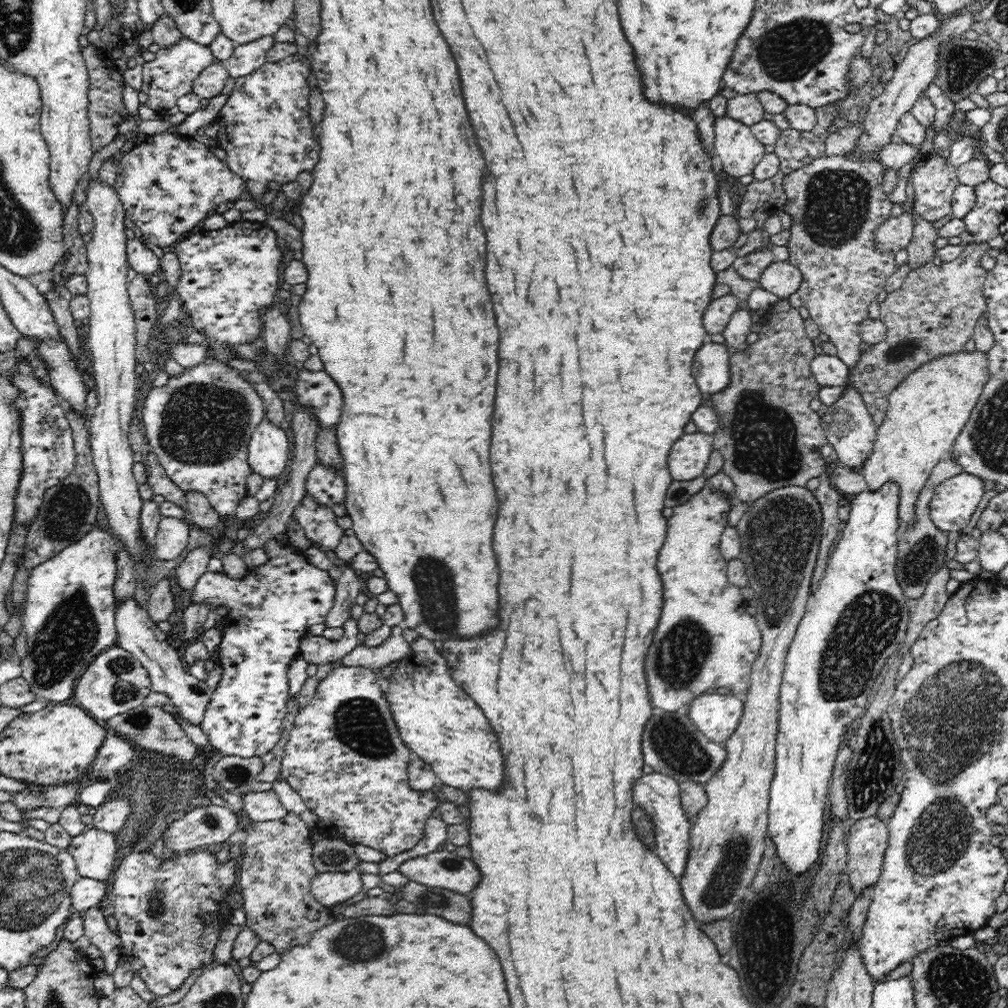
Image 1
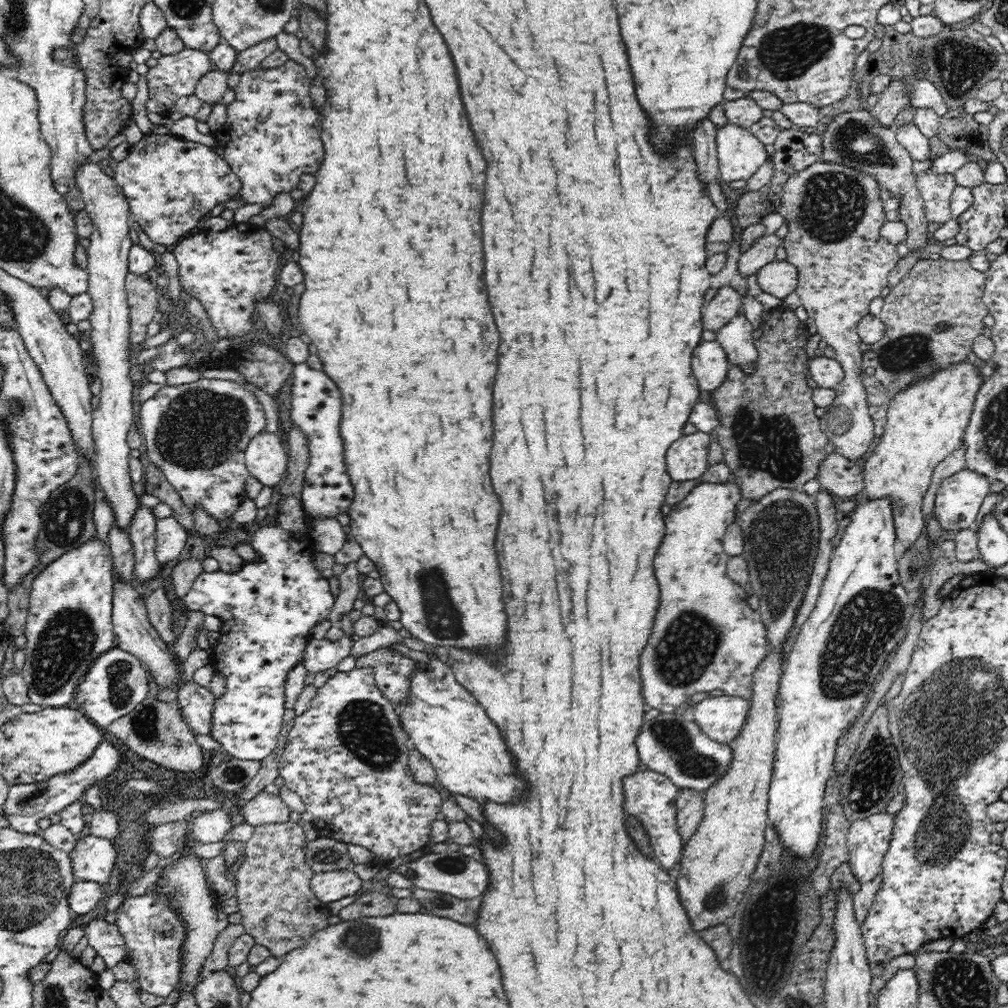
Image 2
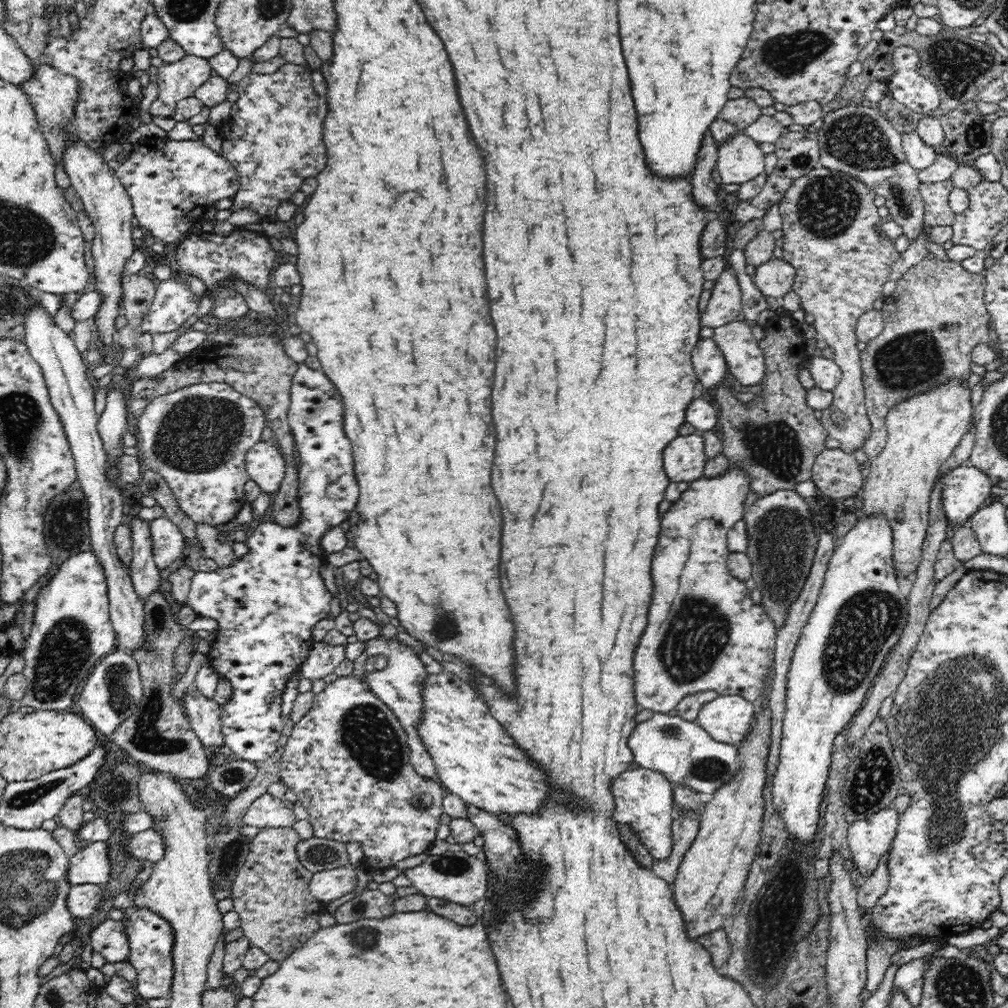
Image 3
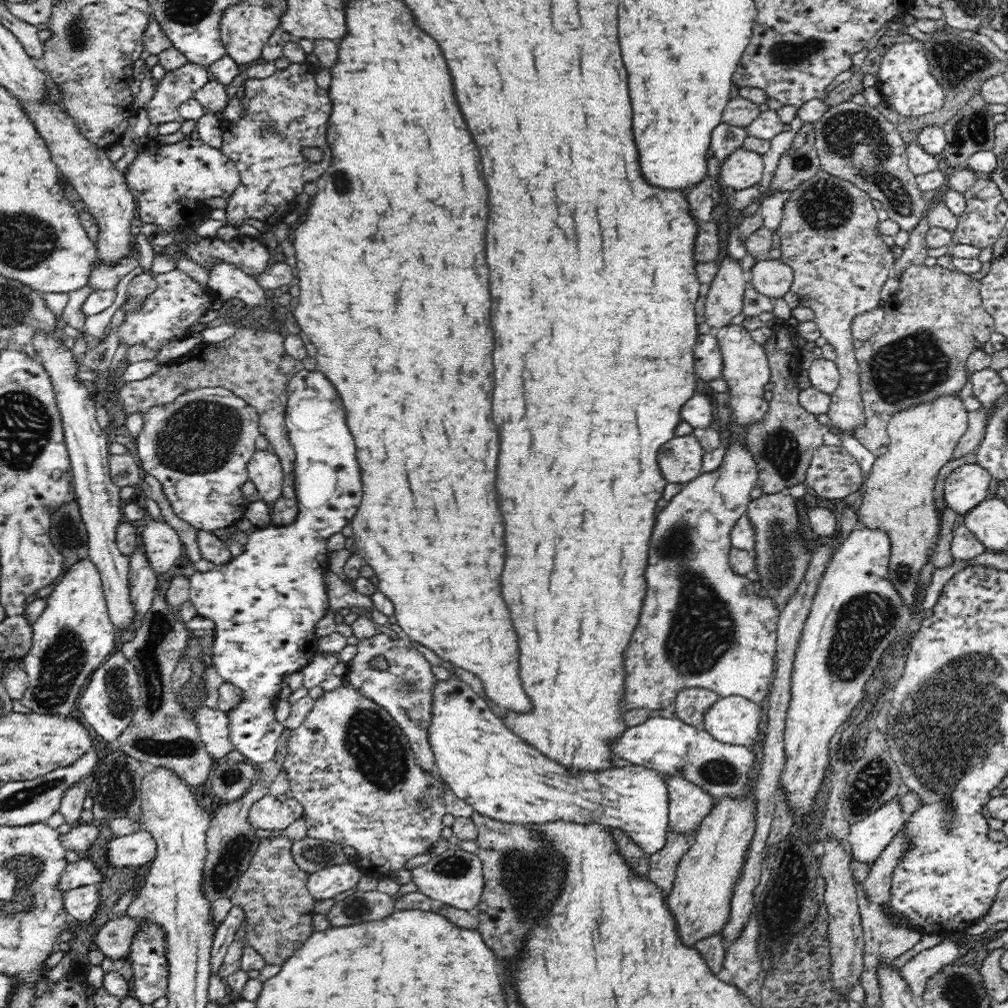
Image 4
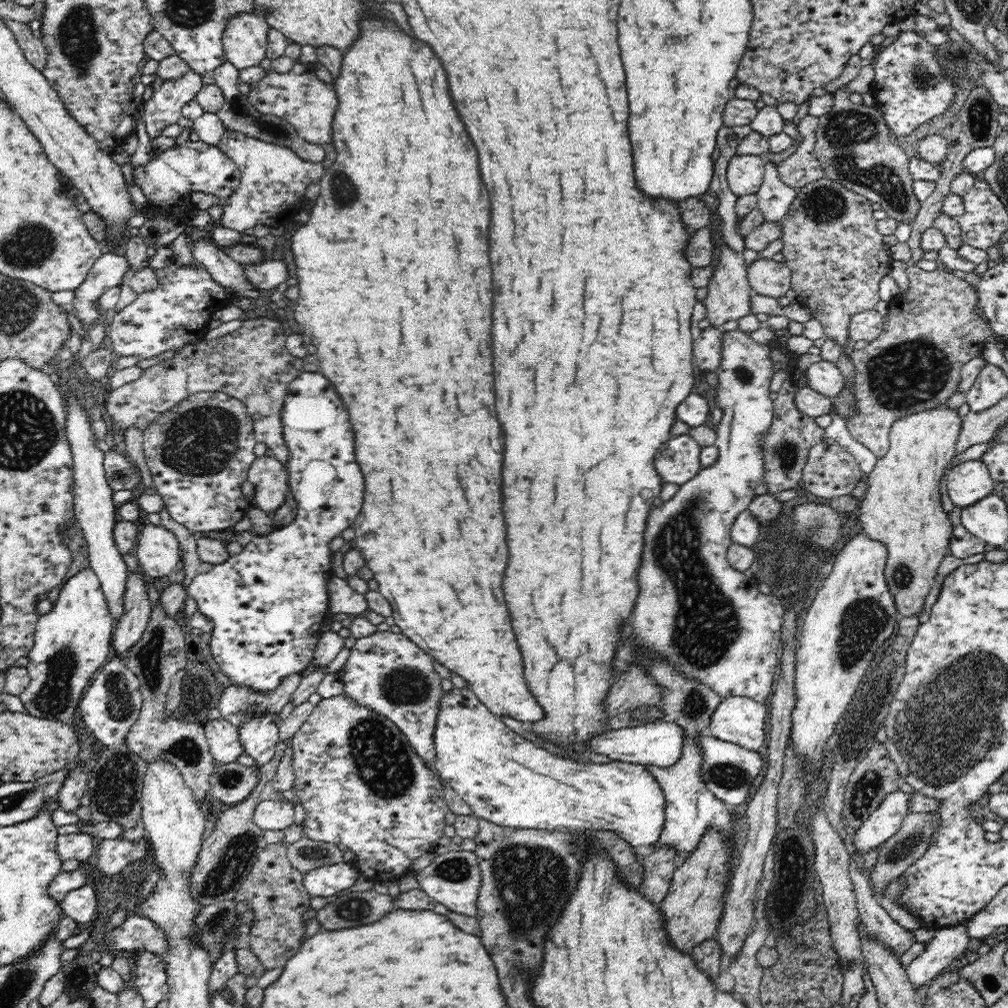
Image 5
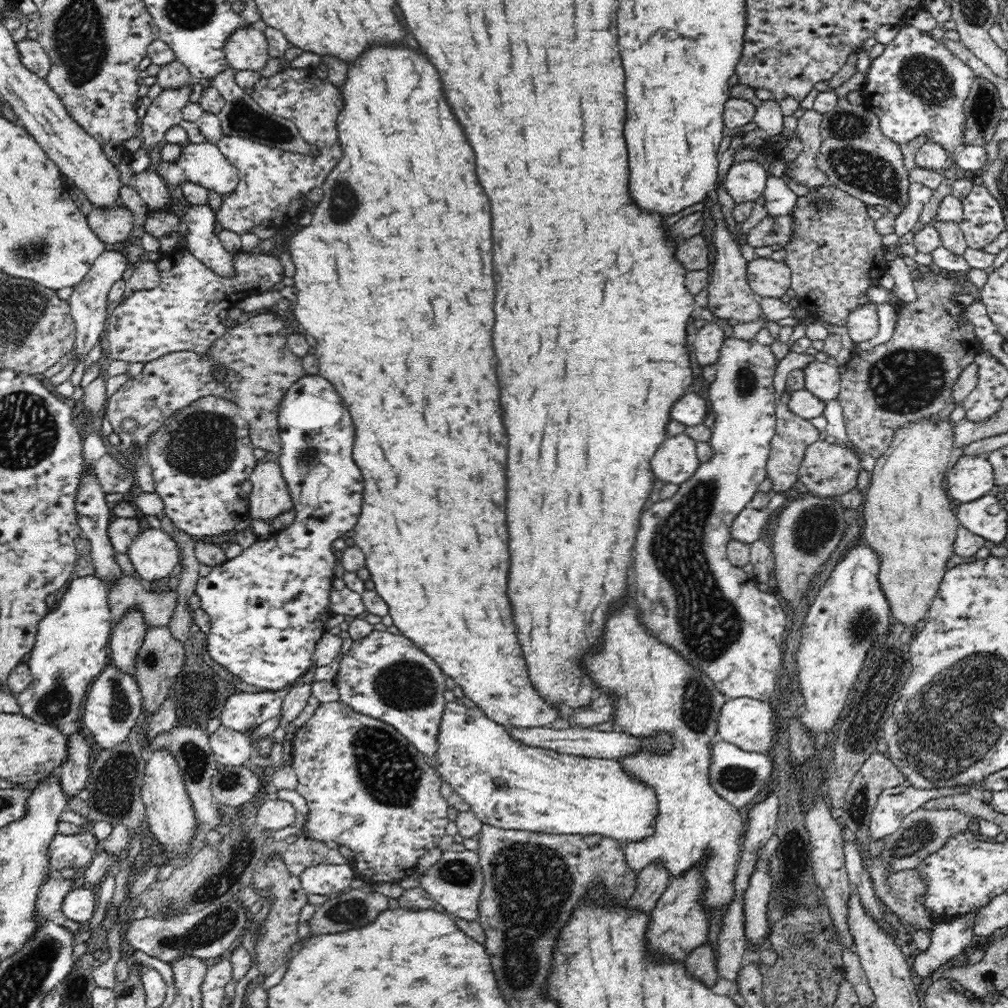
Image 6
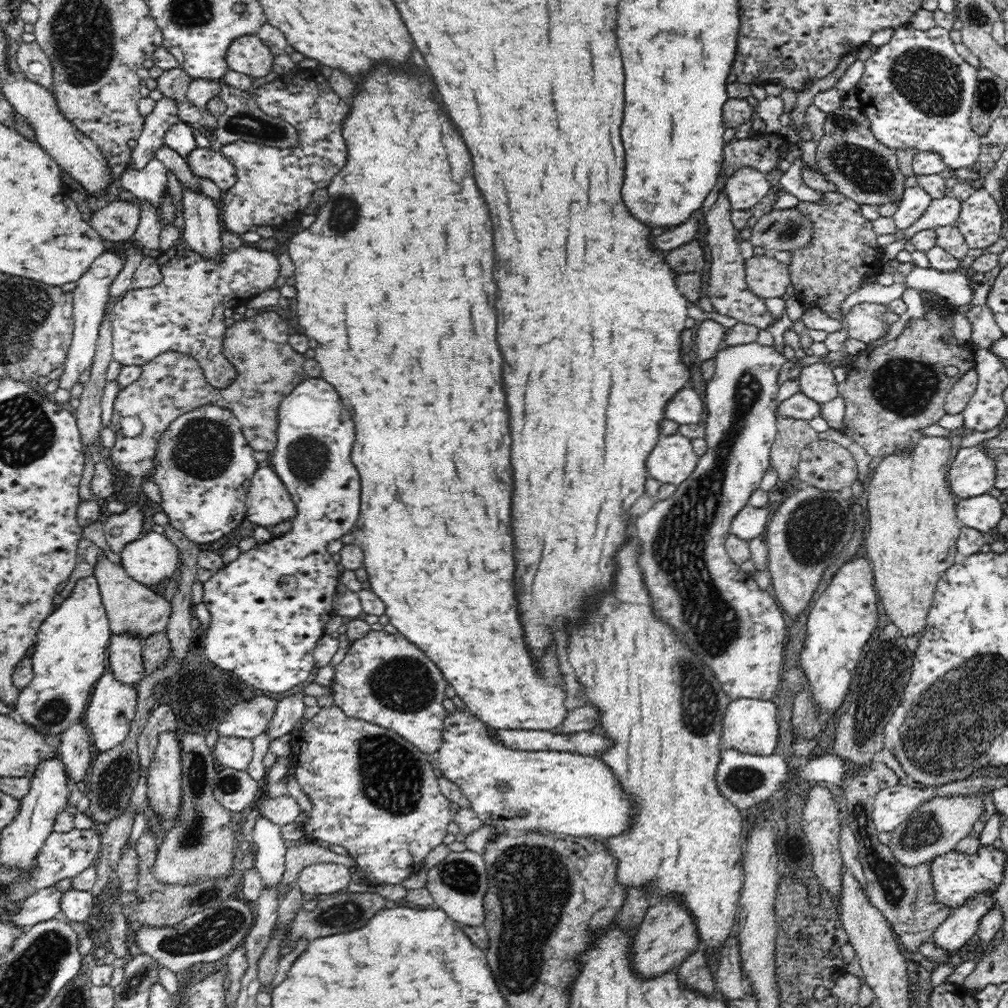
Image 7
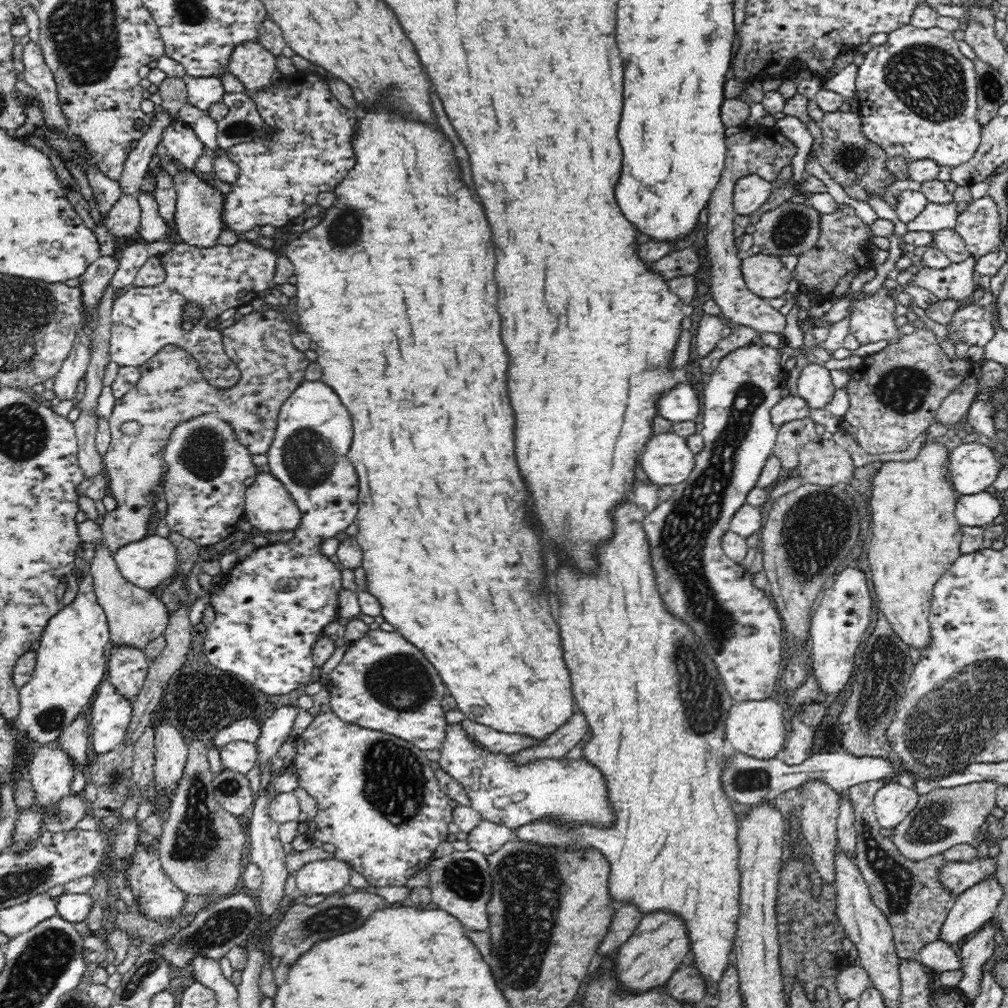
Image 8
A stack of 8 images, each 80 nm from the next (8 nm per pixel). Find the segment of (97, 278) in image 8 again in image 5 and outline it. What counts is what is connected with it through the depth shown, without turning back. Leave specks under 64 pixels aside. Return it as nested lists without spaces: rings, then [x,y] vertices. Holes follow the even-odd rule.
[[[112,252],[102,253],[87,274],[86,280],[78,288],[73,289],[71,311],[84,329],[82,340],[86,336],[89,338],[89,330],[105,318],[102,309],[98,307],[100,296],[109,288],[120,286],[126,270],[128,262],[125,256]]]

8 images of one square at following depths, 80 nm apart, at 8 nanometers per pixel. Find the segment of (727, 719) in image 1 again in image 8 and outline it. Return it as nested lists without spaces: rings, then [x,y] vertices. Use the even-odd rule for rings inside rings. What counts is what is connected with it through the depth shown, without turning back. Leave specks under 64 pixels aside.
[[[745,700],[732,705],[725,726],[725,739],[740,753],[758,760],[770,760],[780,757],[786,741],[786,726],[784,725],[783,708],[778,701]]]

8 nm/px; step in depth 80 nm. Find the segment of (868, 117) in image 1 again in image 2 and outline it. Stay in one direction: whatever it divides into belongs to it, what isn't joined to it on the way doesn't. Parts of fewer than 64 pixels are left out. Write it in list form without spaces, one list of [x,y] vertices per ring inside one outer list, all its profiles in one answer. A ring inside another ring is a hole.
[[[897,79],[891,80],[889,86],[878,96],[878,103],[870,108],[883,126],[894,126],[894,121],[901,115],[902,108],[909,106],[908,97],[904,93],[904,83]]]

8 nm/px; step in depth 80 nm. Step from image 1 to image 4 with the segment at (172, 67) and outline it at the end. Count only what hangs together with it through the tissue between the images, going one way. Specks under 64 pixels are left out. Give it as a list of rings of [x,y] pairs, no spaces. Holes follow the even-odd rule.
[[[190,61],[176,70],[167,72],[156,85],[152,99],[144,106],[150,122],[149,128],[156,130],[161,124],[178,120],[181,115],[180,105],[192,98],[209,80],[209,69]]]

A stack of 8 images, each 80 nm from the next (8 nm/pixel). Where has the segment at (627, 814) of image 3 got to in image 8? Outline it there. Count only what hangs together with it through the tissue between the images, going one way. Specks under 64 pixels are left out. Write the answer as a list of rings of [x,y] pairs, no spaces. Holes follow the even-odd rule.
[[[459,724],[448,726],[443,745],[440,748],[441,756],[438,760],[439,767],[443,768],[452,778],[458,780],[470,797],[471,806],[476,809],[484,820],[490,820],[496,824],[503,824],[512,830],[528,824],[538,818],[555,818],[555,820],[567,820],[569,824],[580,827],[580,824],[589,822],[594,826],[612,824],[614,811],[608,803],[608,791],[606,782],[600,773],[600,769],[586,763],[582,758],[566,761],[566,759],[542,759],[529,765],[514,765],[508,755],[502,753],[488,753],[480,745],[474,745],[470,737]]]

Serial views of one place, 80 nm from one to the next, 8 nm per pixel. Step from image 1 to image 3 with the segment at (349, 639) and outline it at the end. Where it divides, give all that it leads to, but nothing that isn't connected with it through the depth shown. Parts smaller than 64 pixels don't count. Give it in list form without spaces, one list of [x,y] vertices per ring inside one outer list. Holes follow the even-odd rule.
[[[315,642],[301,666],[301,676],[312,682],[324,679],[345,660],[345,646],[332,646]]]

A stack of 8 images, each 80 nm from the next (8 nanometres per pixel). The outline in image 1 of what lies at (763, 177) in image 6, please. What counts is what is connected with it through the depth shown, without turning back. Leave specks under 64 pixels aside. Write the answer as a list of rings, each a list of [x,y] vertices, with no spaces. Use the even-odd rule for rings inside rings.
[[[728,115],[715,119],[715,155],[722,177],[749,180],[766,154],[749,126]]]

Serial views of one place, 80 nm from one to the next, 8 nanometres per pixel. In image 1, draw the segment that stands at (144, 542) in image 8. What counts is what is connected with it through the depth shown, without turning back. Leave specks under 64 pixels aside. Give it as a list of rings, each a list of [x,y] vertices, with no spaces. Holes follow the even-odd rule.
[[[162,517],[159,522],[158,532],[155,534],[155,556],[160,560],[172,560],[180,556],[190,540],[188,525],[181,518]]]

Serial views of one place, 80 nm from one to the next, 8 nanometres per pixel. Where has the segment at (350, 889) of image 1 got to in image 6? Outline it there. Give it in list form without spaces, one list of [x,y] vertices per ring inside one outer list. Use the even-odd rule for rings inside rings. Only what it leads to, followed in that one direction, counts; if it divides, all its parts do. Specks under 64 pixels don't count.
[[[317,864],[306,868],[299,876],[301,885],[308,894],[326,896],[332,892],[342,893],[350,888],[354,870],[350,864]]]

